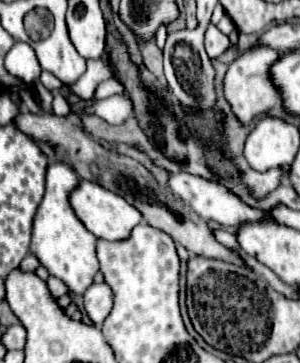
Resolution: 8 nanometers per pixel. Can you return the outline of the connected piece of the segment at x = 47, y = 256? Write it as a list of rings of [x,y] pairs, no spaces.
[[[52,162],[46,172],[46,194],[38,206],[32,226],[30,252],[40,260],[40,264],[50,272],[50,276],[60,278],[72,294],[84,294],[98,272],[98,260],[94,256],[96,236],[86,230],[86,226],[74,216],[70,208],[68,194],[70,188],[78,184],[78,176],[66,162]]]

